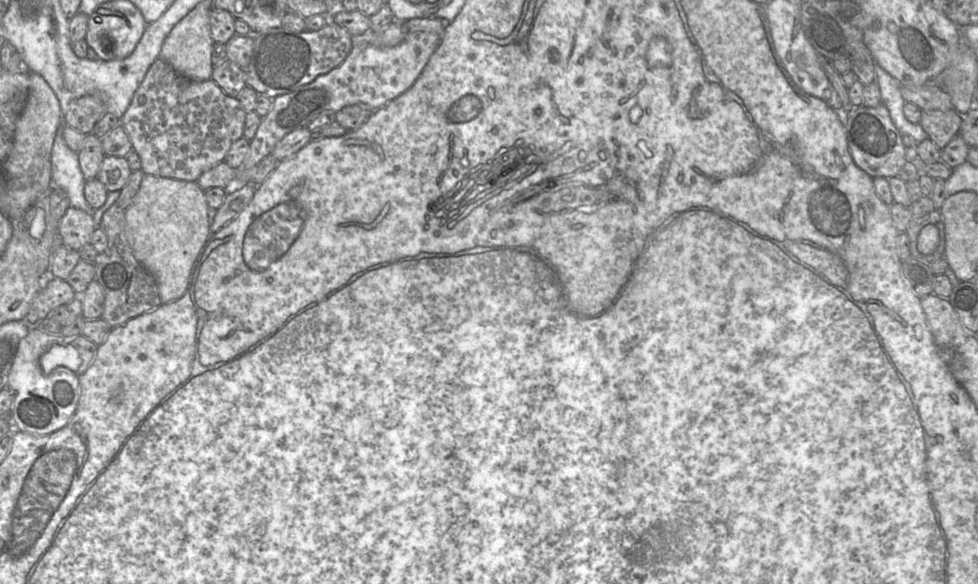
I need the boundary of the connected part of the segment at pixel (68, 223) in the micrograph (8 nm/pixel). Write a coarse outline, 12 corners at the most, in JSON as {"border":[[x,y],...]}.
{"border":[[69,206],[58,235],[66,246],[80,250],[91,242],[92,215]]}

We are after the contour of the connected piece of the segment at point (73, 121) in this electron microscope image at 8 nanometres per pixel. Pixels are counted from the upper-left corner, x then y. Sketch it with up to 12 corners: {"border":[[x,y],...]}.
{"border":[[99,95],[70,102],[63,118],[90,134],[106,113]]}

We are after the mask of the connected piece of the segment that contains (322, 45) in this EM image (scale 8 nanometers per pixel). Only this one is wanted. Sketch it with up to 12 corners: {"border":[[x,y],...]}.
{"border":[[318,31],[255,33],[242,69],[271,99],[341,65],[354,39]]}

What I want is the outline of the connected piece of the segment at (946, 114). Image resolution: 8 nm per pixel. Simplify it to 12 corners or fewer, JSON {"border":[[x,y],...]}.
{"border":[[955,110],[922,111],[920,124],[943,150],[959,133]]}

